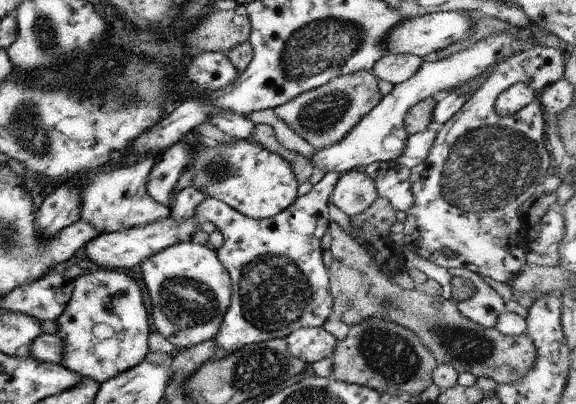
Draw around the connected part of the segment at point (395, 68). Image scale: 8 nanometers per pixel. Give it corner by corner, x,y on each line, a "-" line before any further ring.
387,53
377,60
369,72
374,78
397,85
411,78
411,74
419,70
421,62
422,58
413,54

